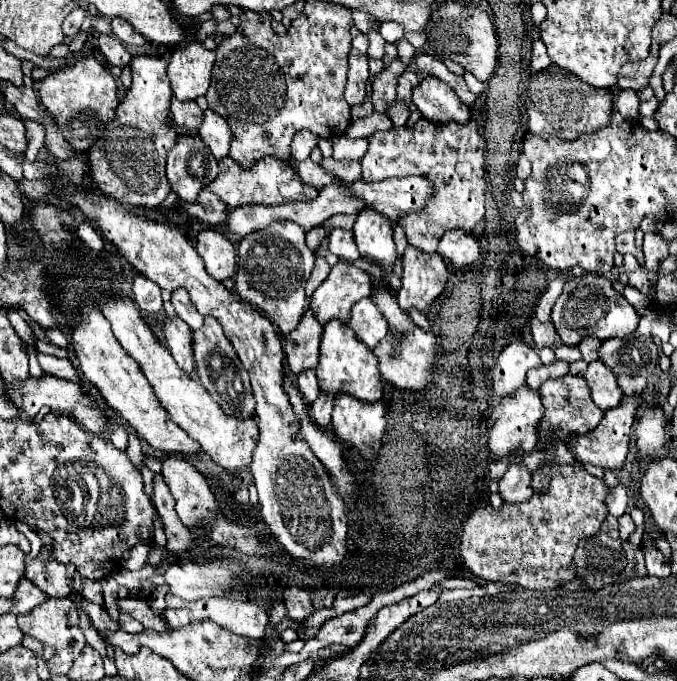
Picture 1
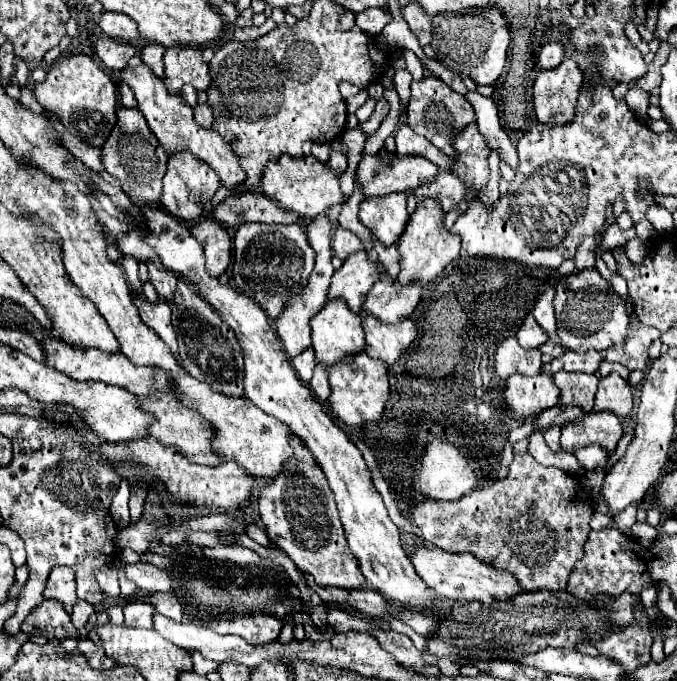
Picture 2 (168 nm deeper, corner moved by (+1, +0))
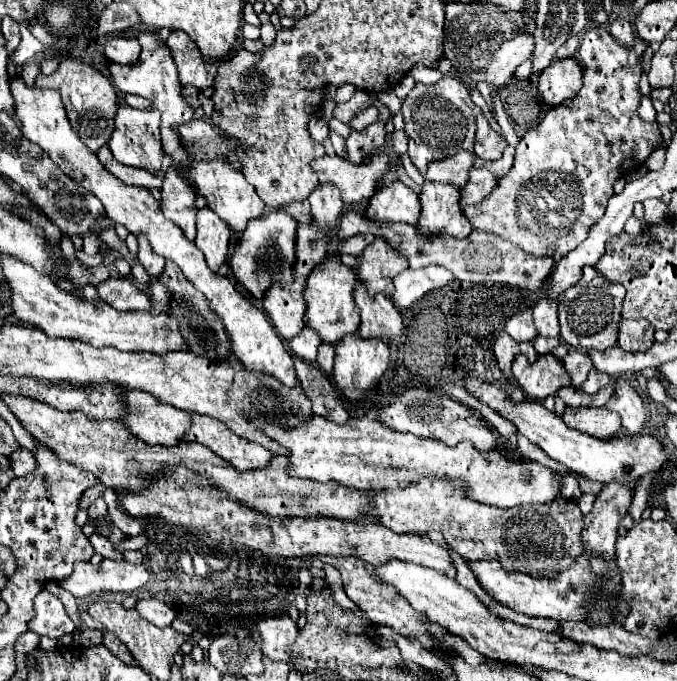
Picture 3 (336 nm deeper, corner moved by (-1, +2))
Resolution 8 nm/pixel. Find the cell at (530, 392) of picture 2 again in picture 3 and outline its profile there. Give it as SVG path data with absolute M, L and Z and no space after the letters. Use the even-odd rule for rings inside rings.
M552 353L540 355L534 363L518 355L512 363L512 373L518 379L524 395L534 401L542 401L560 387L570 385L570 375L566 373L562 361Z

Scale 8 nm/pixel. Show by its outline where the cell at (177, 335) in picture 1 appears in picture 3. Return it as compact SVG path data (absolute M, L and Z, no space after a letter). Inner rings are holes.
M110 277L96 285L98 295L118 311L152 311L150 297L130 279Z

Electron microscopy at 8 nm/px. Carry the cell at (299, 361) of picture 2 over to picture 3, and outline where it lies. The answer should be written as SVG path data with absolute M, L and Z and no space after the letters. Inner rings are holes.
M304 327L302 333L294 339L290 339L290 349L304 361L316 363L316 353L318 353L318 345L322 343L322 339L314 333L314 329Z

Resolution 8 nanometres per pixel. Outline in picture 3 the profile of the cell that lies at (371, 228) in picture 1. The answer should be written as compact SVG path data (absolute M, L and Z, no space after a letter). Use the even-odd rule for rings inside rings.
M394 181L374 193L366 207L366 217L372 221L400 221L416 225L420 217L418 195L400 181Z

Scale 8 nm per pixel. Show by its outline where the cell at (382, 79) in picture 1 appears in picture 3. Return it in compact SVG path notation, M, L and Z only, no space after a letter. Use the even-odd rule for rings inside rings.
M376 121L372 123L366 131L352 131L352 135L346 139L346 155L344 159L350 163L362 163L368 155L372 155L374 151L378 151L384 145L386 139L386 131L384 131L384 123Z

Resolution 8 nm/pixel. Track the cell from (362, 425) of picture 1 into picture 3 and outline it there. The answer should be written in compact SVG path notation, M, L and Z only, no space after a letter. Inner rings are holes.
M358 333L342 337L342 341L336 343L336 361L334 361L334 383L336 389L350 401L362 399L368 389L372 389L384 371L388 369L388 345L378 339L362 339Z

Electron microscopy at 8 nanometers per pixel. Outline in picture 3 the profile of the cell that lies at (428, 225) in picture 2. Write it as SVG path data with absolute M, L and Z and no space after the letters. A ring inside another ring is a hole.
M426 181L422 187L422 193L420 193L422 211L420 211L420 219L418 219L418 231L422 235L434 235L436 231L440 231L440 235L452 235L458 239L468 237L472 231L472 225L466 221L462 207L458 207L458 197L460 197L460 187Z

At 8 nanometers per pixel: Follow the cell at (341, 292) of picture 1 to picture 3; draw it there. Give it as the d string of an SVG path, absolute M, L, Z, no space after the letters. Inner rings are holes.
M376 237L374 243L364 249L358 261L360 265L358 269L354 269L358 283L364 281L372 297L376 293L390 297L394 293L392 279L408 267L406 257L398 253L392 245L382 241L382 237Z

